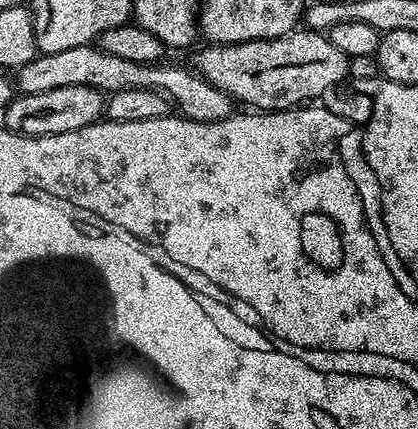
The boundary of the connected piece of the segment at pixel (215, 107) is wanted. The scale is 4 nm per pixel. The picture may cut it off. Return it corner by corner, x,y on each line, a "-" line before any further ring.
94,44
84,46
72,46
72,50
59,50
57,54
43,52
35,56
32,62
28,62
23,68
17,69
16,88
19,93
41,94
44,90
56,90
56,86
92,86
103,94
128,90
129,88
151,88
161,92
163,96
172,101
173,107
188,120
196,122
216,122
231,115
232,101
227,92
222,92
210,80
200,72
191,70
189,67
181,68
178,64
137,64
136,62
124,62
124,58
115,58
112,54
104,54
104,50

